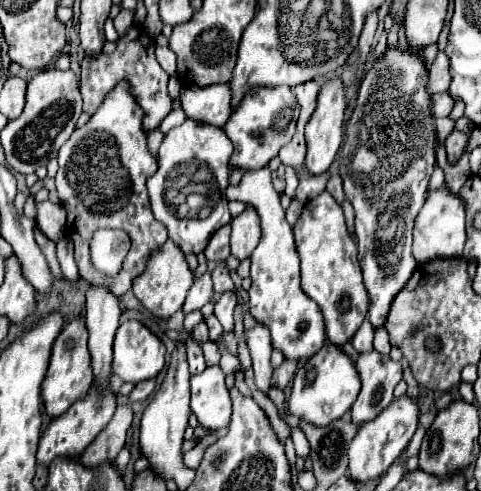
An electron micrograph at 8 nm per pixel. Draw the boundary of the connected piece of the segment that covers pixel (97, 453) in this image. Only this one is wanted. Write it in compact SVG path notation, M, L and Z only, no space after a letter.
M120 404L108 426L82 452L80 462L84 466L98 466L102 462L112 462L126 442L126 432L130 424L132 424L132 408L130 404Z

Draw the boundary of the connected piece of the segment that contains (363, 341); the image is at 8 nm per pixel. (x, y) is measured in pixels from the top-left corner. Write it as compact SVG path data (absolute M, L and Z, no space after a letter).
M364 320L358 332L352 336L352 346L356 352L368 352L372 350L372 340L374 340L374 326L368 320Z

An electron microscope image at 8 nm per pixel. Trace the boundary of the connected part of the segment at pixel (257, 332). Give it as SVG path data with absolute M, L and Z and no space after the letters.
M254 322L254 326L244 332L244 336L246 336L250 356L252 356L252 368L254 368L256 386L258 386L260 392L266 394L268 388L270 388L270 378L272 378L270 334L266 332L266 328L262 328L262 324Z

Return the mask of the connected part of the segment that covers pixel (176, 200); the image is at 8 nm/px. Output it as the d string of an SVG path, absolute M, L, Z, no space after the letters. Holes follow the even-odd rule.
M186 120L182 126L172 128L158 150L158 172L148 178L148 196L152 204L154 216L168 228L168 236L182 248L182 252L202 252L214 232L220 226L232 220L226 208L226 188L230 176L230 156L232 142L224 134L222 128L198 124L194 120ZM202 218L204 230L186 228L186 222L192 224Z

